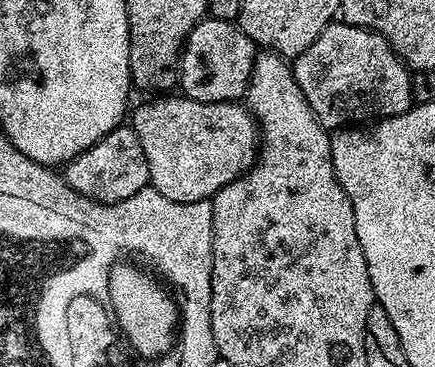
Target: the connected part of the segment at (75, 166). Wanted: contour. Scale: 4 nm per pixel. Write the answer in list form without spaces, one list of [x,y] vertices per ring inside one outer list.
[[[129,125],[116,127],[108,136],[86,150],[80,157],[69,163],[68,181],[76,191],[100,202],[119,202],[128,196],[136,196],[145,186],[150,185],[148,160],[137,133]]]

